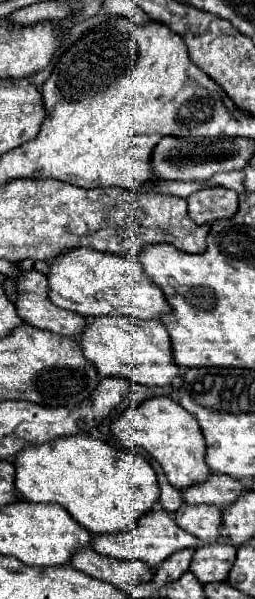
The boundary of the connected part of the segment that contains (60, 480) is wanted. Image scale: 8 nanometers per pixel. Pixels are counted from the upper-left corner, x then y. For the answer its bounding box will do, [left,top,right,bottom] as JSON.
[16,435,160,533]

